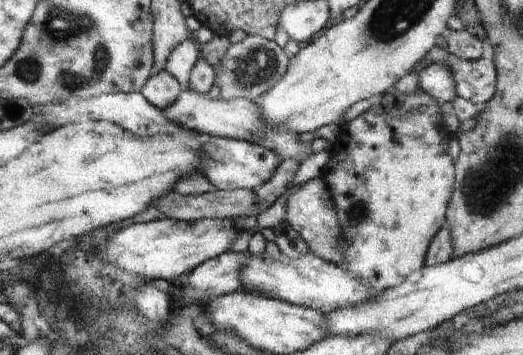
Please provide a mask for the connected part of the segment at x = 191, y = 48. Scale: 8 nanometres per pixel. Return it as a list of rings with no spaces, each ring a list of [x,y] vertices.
[[[188,39],[174,50],[165,66],[178,78],[186,91],[191,88],[191,76],[196,65],[202,59],[201,54],[201,46],[197,46],[194,40]]]

